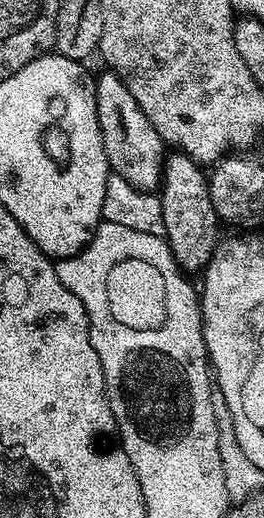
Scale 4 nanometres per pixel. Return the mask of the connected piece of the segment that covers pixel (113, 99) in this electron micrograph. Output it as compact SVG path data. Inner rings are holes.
M105 73L97 75L94 87L96 112L110 169L138 190L157 191L162 184L164 165L164 143L160 132L156 132L156 128L152 128L152 120L148 120L148 116L140 112L140 104L136 104L132 92L128 92L117 74Z

